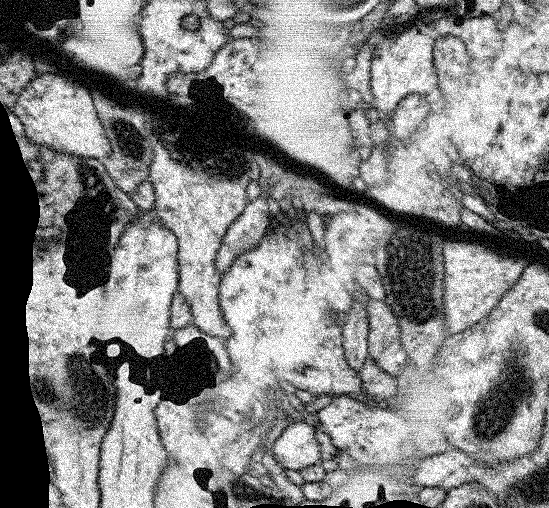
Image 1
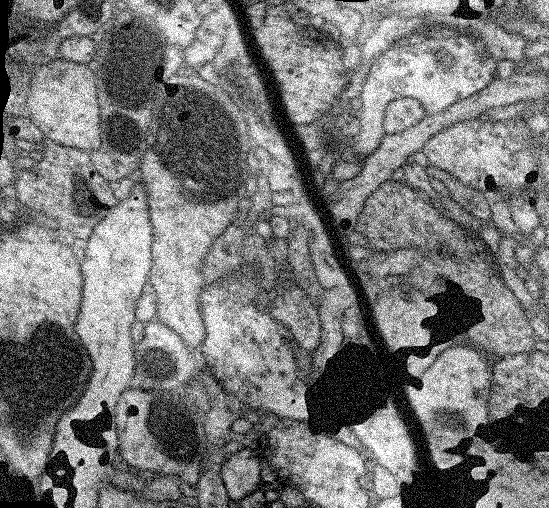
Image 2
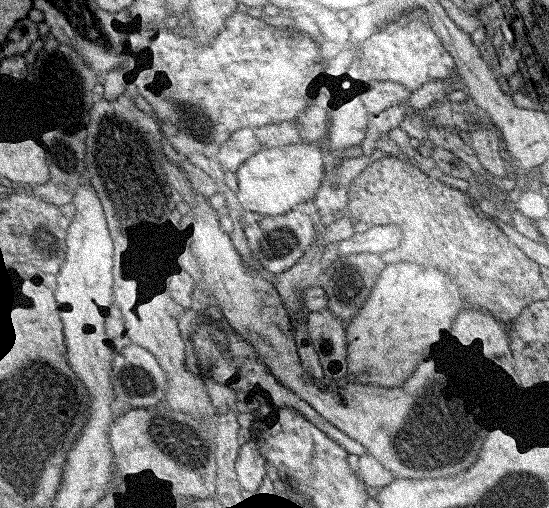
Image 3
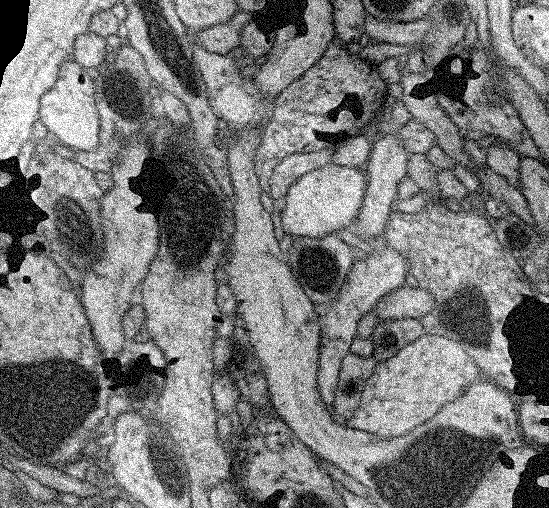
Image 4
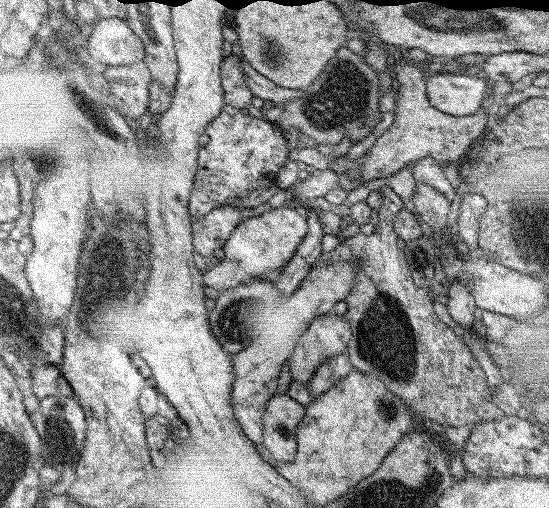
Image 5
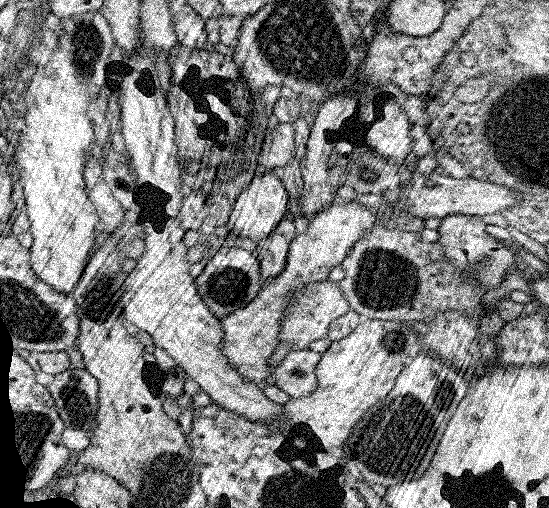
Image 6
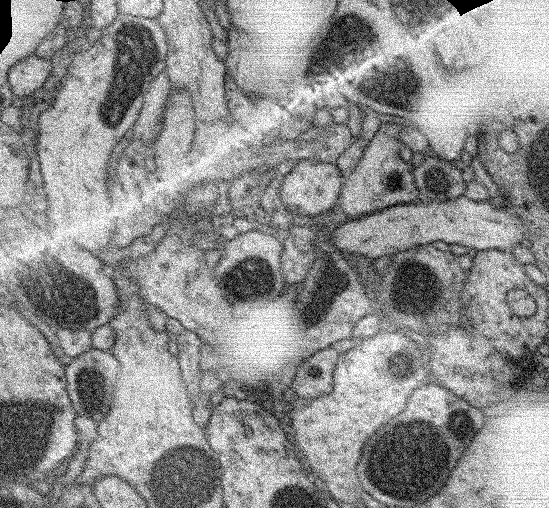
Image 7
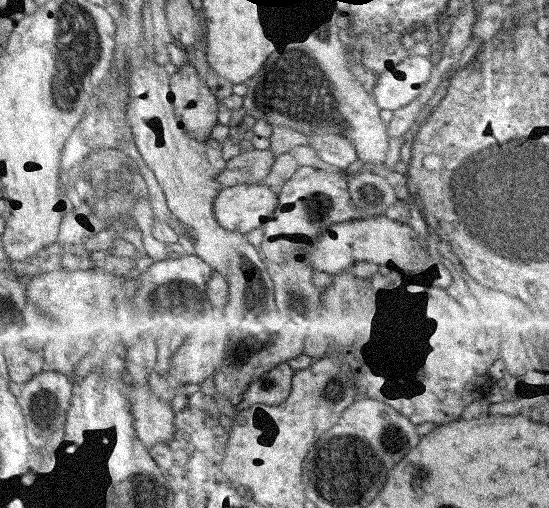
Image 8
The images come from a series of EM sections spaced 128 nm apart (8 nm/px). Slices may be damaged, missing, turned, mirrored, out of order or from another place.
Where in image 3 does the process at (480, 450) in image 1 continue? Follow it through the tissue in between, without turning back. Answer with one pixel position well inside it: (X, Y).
(433, 429)

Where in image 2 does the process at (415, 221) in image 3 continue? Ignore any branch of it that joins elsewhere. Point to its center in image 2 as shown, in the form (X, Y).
(459, 271)

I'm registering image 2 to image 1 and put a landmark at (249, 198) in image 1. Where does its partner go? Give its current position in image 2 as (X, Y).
(244, 213)

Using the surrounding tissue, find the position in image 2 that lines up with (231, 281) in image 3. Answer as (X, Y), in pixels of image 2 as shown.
(273, 275)

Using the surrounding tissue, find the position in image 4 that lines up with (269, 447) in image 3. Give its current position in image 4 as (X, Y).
(256, 479)

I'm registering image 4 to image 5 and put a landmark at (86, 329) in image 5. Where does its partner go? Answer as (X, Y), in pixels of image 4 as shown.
(164, 270)

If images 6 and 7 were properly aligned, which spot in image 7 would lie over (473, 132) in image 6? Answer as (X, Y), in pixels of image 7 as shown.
(530, 165)

